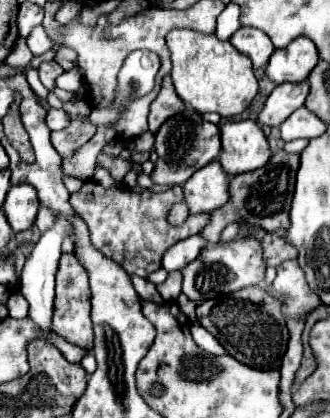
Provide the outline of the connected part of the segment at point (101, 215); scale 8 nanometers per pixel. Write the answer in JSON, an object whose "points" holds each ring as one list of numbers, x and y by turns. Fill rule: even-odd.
{"points":[[86,180,82,190,70,196,70,206,86,222,90,230,92,246,96,246,96,250,100,250,106,258,118,262,126,272,142,278,160,268,162,254,172,244,188,236,200,234,208,223,210,214,200,212,200,214,190,214,184,224,172,226,168,222,168,214,176,202,184,202,182,186,172,186,164,192,150,192,150,190,130,192,128,188,104,190,94,180]]}

